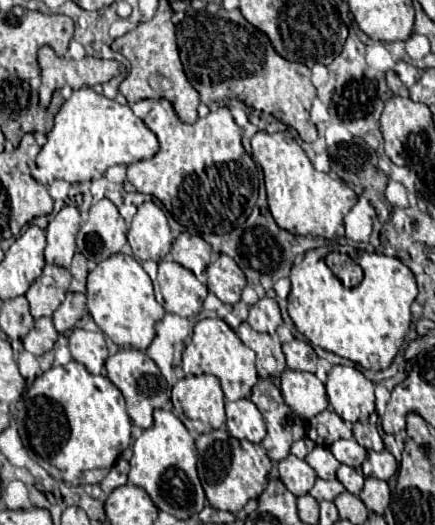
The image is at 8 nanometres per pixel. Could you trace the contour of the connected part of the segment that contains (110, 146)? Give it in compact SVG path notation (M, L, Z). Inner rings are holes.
M85 87L73 91L55 115L55 127L47 133L47 143L37 155L33 179L41 185L49 185L49 195L57 203L63 203L67 199L69 183L99 179L111 165L131 165L141 159L151 159L157 149L159 143L155 133L133 115L129 105L119 105L117 101L95 93L91 87Z

